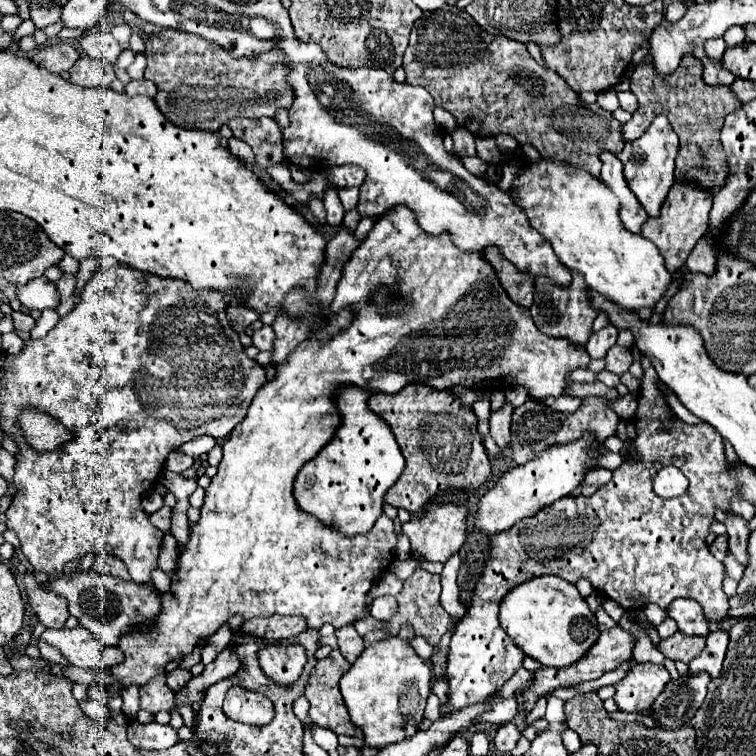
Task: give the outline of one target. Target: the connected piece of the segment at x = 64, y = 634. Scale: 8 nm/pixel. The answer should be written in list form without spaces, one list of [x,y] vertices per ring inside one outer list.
[[[85,627],[77,629],[45,629],[41,641],[57,647],[63,657],[81,669],[111,669],[123,661],[119,647],[107,647]]]

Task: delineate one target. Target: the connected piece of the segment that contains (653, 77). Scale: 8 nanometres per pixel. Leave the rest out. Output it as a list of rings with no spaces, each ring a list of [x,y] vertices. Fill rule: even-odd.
[[[691,53],[683,55],[679,67],[671,75],[661,75],[653,67],[653,57],[647,55],[631,75],[631,93],[639,99],[639,107],[631,121],[621,127],[623,141],[635,141],[647,131],[647,125],[657,115],[665,115],[671,121],[673,131],[679,135],[679,155],[675,159],[675,181],[695,183],[707,193],[719,191],[729,175],[729,165],[719,141],[719,125],[725,117],[739,109],[743,103],[735,97],[731,87],[707,87],[701,79],[703,65]]]

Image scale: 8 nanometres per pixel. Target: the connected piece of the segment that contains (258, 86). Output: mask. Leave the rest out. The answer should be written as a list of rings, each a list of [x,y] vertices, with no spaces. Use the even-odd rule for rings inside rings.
[[[133,27],[133,33],[147,41],[145,47],[145,79],[151,79],[157,85],[155,103],[159,111],[177,127],[183,129],[201,129],[217,133],[223,125],[229,123],[233,117],[275,117],[277,109],[291,107],[291,89],[287,87],[287,69],[283,67],[281,51],[269,51],[269,55],[259,55],[259,59],[235,59],[227,55],[227,51],[219,51],[213,43],[195,39],[195,35],[183,35],[181,31],[159,31],[159,33],[145,33],[141,27]]]

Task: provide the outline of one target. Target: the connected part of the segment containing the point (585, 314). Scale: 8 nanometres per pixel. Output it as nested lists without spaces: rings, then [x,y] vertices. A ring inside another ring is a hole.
[[[573,273],[575,279],[571,287],[551,287],[547,279],[535,281],[535,303],[531,305],[531,319],[537,325],[539,331],[543,331],[549,337],[561,337],[575,345],[585,345],[591,335],[591,325],[595,321],[595,311],[591,311],[591,303],[587,303],[587,285],[585,279],[577,273]]]

